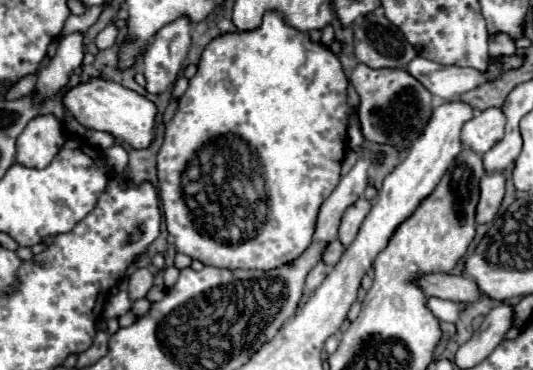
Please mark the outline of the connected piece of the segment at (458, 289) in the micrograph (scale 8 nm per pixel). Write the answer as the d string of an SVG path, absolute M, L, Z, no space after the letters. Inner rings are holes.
M426 274L420 280L420 288L434 298L446 298L452 302L472 304L482 298L478 284L470 276L452 276L452 274Z

